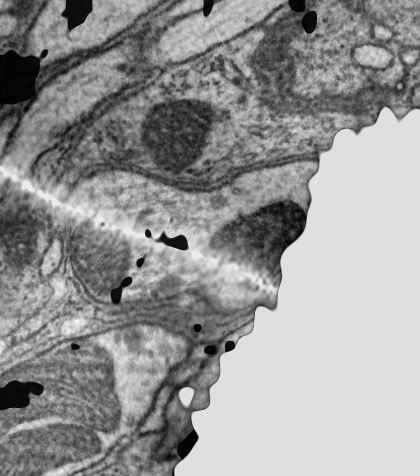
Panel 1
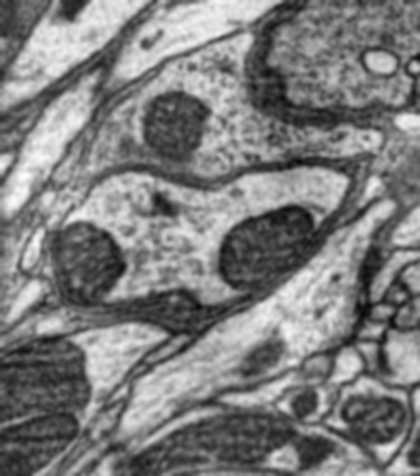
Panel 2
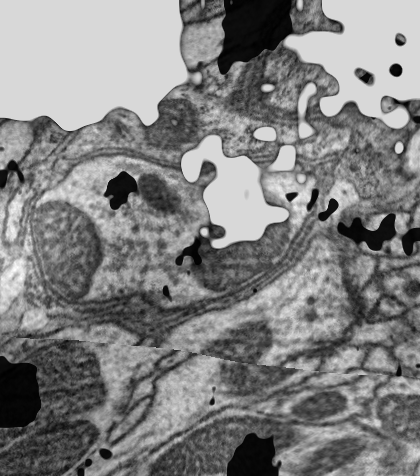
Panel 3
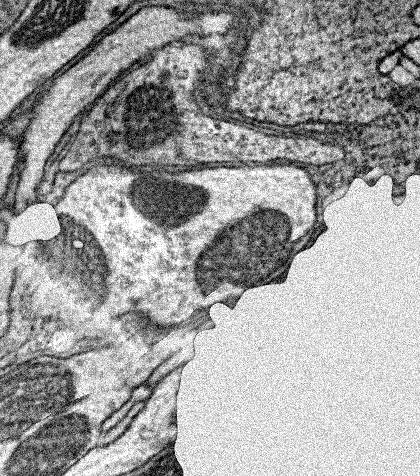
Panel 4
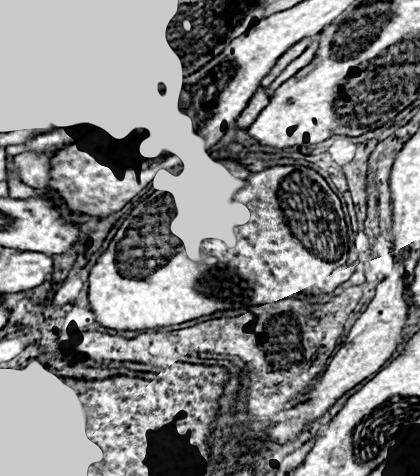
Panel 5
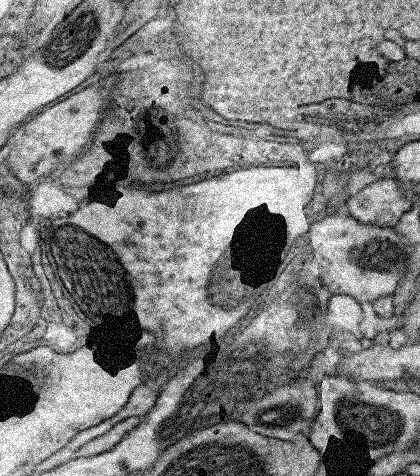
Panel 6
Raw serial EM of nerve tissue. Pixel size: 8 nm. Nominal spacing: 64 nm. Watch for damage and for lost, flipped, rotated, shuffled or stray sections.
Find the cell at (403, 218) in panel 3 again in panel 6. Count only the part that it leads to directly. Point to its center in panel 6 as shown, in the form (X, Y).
(382, 203)

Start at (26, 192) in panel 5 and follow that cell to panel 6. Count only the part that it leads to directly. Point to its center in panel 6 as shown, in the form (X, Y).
(371, 324)

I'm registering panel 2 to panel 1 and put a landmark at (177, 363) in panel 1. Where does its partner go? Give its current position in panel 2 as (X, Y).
(163, 346)

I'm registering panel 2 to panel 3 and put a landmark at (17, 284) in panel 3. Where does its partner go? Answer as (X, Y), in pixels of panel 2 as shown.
(30, 297)

